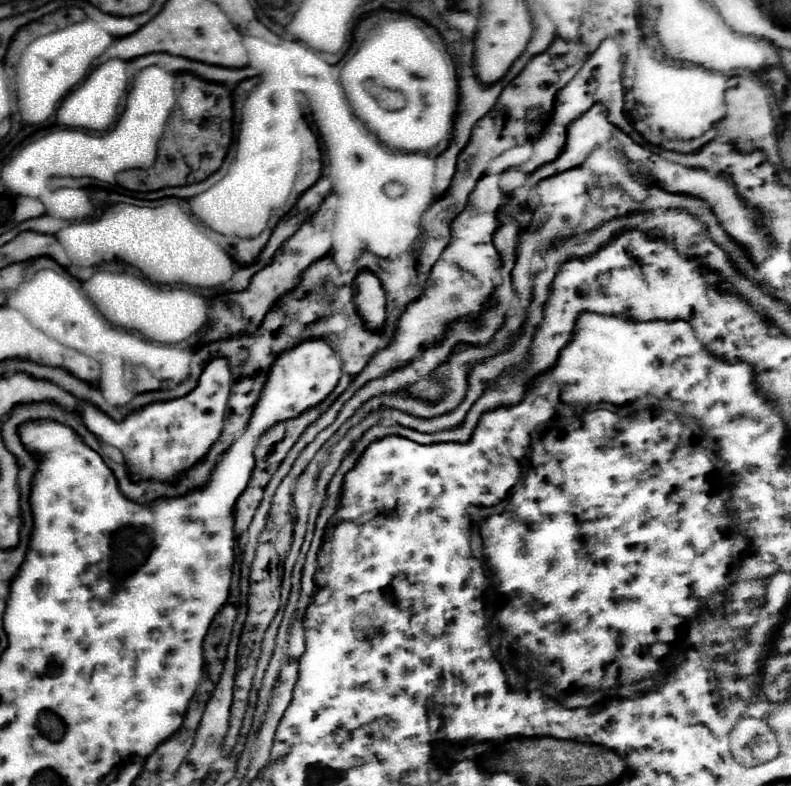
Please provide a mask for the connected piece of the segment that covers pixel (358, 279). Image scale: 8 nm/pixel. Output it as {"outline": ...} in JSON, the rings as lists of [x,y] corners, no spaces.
{"outline":[[[360,271],[354,277],[354,303],[368,329],[380,329],[386,319],[386,295],[374,273]]]}

